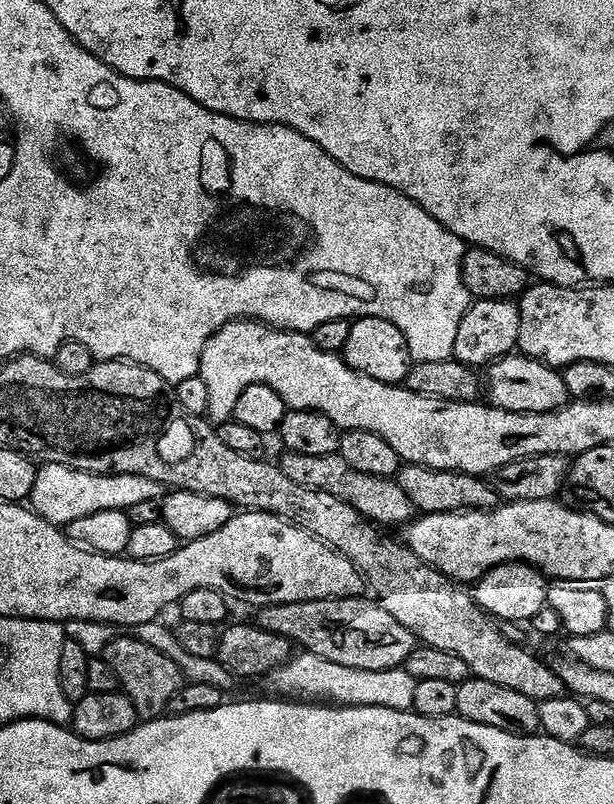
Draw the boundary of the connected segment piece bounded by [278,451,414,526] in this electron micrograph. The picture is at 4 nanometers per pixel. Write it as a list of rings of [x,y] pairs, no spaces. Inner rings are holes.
[[[285,451],[283,455],[284,457],[278,460],[278,466],[284,471],[286,478],[290,478],[290,482],[298,482],[298,486],[322,490],[326,494],[334,494],[334,498],[344,500],[350,506],[354,506],[354,510],[358,510],[365,520],[377,526],[385,526],[384,524],[401,524],[401,526],[404,526],[413,519],[414,509],[410,498],[406,498],[406,490],[402,490],[402,486],[395,479],[387,476],[371,476],[349,468],[348,463],[339,454],[334,456],[311,456],[310,454],[294,454]]]

